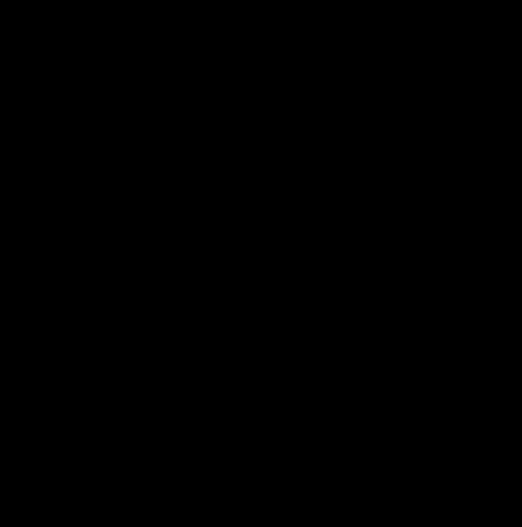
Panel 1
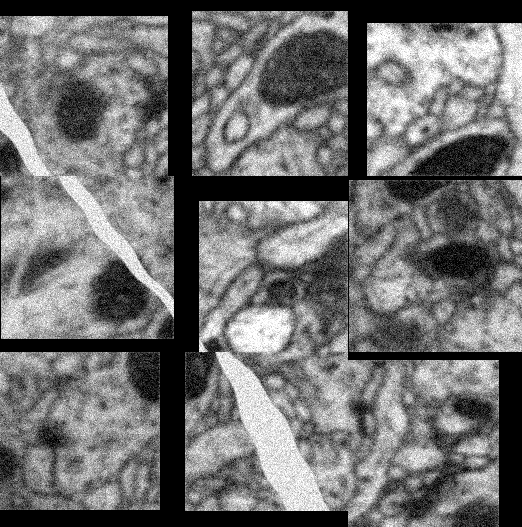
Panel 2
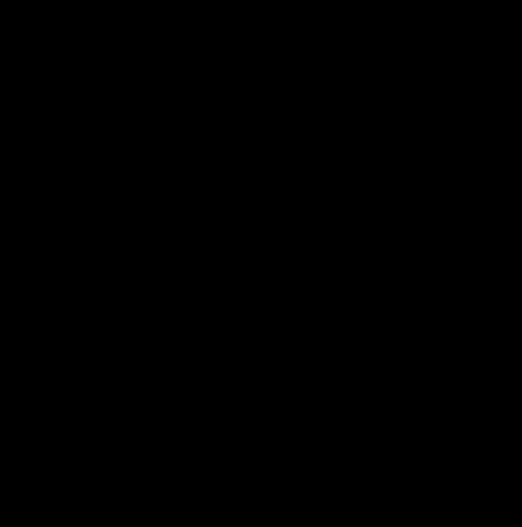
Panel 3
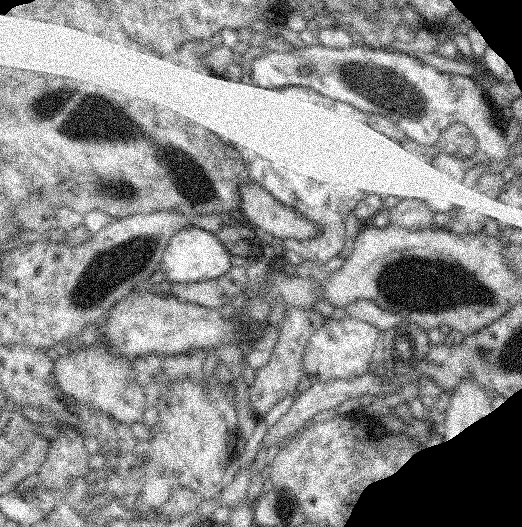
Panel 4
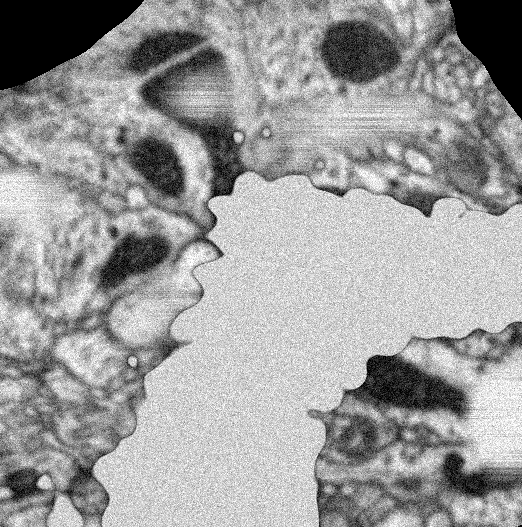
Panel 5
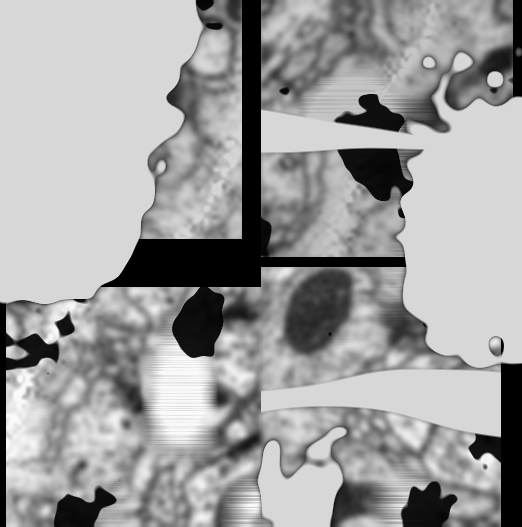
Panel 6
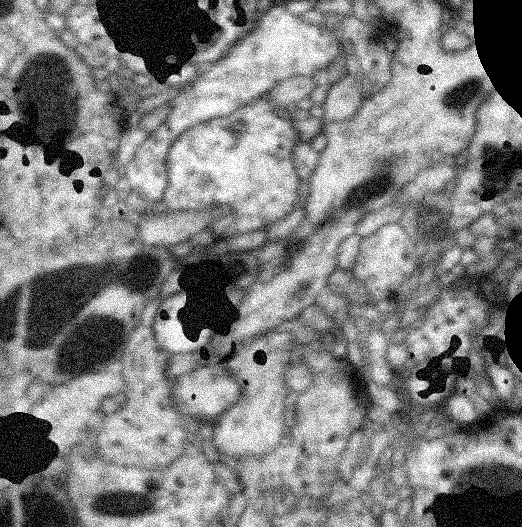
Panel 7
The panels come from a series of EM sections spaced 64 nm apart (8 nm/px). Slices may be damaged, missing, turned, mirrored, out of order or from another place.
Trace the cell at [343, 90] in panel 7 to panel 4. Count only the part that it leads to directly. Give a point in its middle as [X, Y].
[411, 214]

